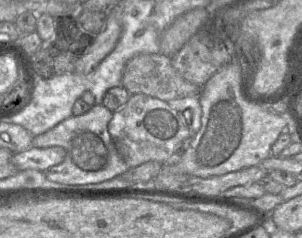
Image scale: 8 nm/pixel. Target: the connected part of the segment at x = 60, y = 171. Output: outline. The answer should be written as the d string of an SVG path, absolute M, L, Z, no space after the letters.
M95 104L78 116L63 120L43 134L33 136L32 146L36 148L62 147L66 151L64 160L45 171L48 180L66 185L100 183L125 173L129 167L119 154L108 132L113 113L102 104Z

